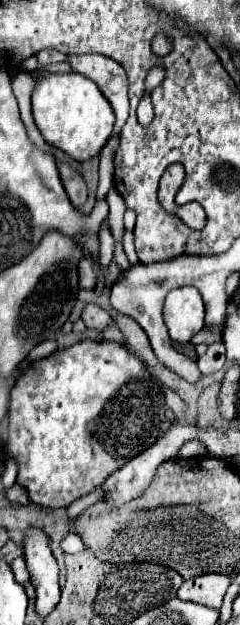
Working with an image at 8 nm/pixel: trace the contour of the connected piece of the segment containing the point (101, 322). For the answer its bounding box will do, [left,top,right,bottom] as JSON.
[81,302,113,330]

